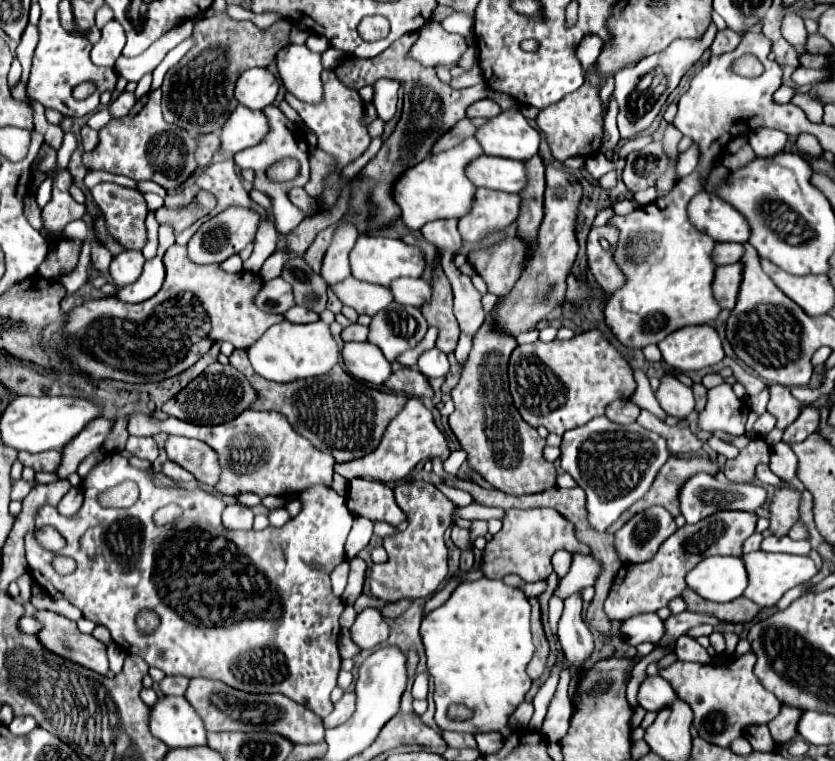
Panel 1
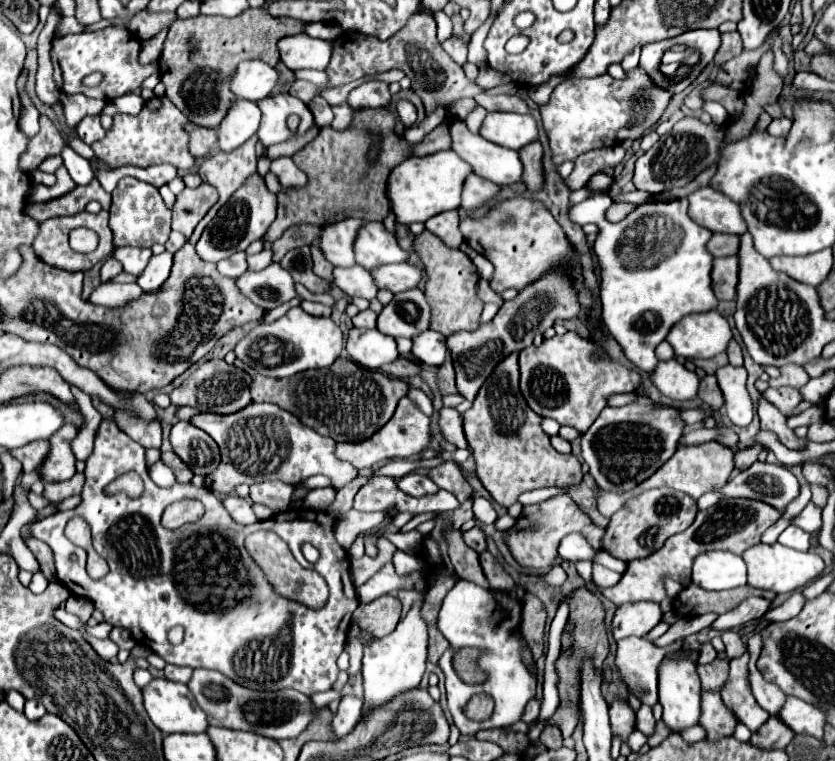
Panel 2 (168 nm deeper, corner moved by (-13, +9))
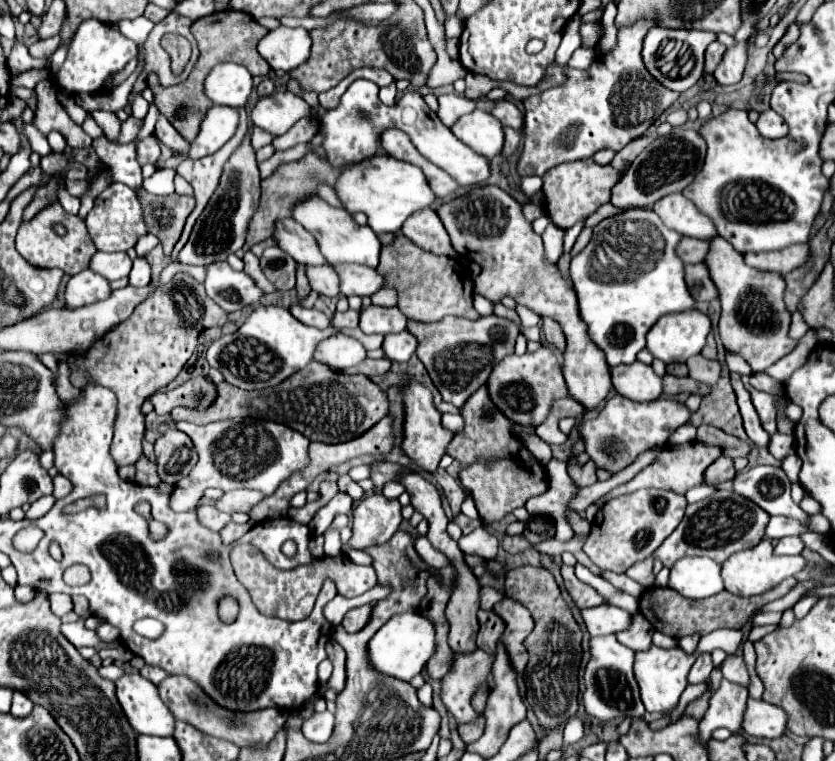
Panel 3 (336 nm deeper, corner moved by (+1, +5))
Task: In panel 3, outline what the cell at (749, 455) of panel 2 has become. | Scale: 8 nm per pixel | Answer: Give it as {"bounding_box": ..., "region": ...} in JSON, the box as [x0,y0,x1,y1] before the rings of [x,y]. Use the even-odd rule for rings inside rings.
{"bounding_box":[704,456,736,488],"region":[[[722,456],[722,458],[718,458],[716,462],[712,462],[712,464],[706,468],[704,480],[706,480],[706,486],[716,488],[718,484],[722,484],[722,482],[726,482],[726,480],[732,480],[734,474],[736,474],[736,470],[734,470],[732,458]]]}

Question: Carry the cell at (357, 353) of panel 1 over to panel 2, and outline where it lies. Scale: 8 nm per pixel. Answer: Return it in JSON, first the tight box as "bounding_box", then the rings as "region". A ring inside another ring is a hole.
{"bounding_box":[346,328,398,370],"region":[[[352,328],[348,334],[346,350],[356,364],[368,370],[380,370],[380,366],[398,358],[396,340],[392,336],[384,336],[378,330]]]}

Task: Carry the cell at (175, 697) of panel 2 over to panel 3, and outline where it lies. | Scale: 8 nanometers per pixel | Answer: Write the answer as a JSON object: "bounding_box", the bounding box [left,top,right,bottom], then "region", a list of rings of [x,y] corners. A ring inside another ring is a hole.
{"bounding_box":[116,672,174,736],"region":[[[126,672],[116,682],[116,698],[138,734],[172,736],[174,716],[158,698],[158,688],[138,672]]]}

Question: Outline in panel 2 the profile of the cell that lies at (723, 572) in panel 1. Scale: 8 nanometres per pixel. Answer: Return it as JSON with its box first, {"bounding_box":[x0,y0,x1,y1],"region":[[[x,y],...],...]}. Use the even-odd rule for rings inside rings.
{"bounding_box":[692,550,748,590],"region":[[[724,550],[704,552],[692,566],[692,582],[706,590],[732,590],[748,584],[748,566],[742,556]]]}

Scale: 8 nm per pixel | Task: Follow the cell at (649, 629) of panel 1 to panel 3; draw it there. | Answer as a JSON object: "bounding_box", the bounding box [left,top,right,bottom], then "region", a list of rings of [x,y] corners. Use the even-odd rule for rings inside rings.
{"bounding_box":[582,604,630,636],"region":[[[600,604],[594,608],[582,610],[582,620],[590,632],[590,636],[606,636],[616,634],[618,630],[624,630],[630,626],[630,614],[618,606],[612,604]]]}

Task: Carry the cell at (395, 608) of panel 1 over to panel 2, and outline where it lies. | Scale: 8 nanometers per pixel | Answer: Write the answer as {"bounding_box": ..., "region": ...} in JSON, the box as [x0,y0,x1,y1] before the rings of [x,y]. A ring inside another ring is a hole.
{"bounding_box":[354,596,402,636],"region":[[[380,596],[370,604],[360,604],[354,612],[354,622],[362,628],[372,632],[374,636],[390,634],[402,614],[402,604],[396,596]]]}

